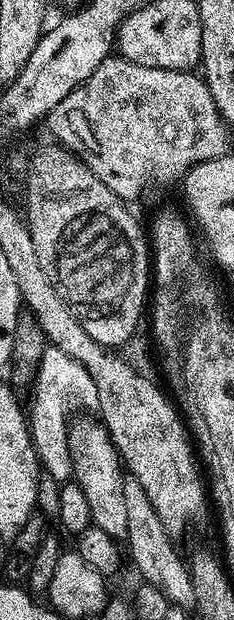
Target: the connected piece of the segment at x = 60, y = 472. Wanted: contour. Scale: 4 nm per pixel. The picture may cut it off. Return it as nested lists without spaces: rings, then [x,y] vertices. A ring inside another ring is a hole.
[[[56,347],[44,348],[32,381],[34,397],[30,400],[30,408],[28,404],[28,423],[30,437],[34,443],[34,453],[38,456],[41,469],[59,482],[69,481],[74,474],[70,449],[70,426],[72,417],[75,415],[74,407],[78,404],[78,391],[90,387],[90,376],[84,365],[78,364],[63,350]]]

